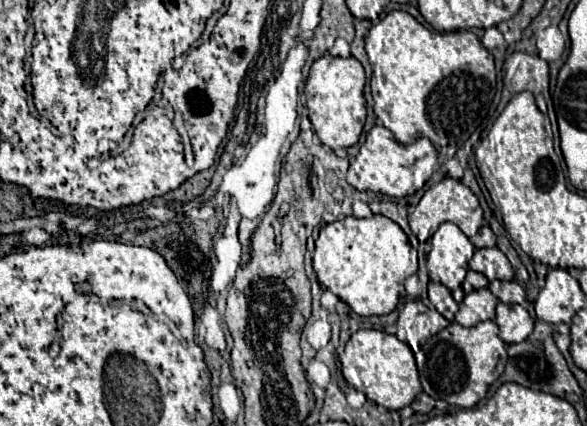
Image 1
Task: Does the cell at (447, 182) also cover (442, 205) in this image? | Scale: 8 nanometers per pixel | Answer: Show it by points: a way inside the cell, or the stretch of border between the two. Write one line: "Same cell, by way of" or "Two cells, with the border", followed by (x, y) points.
Same cell, by way of (444, 195)

